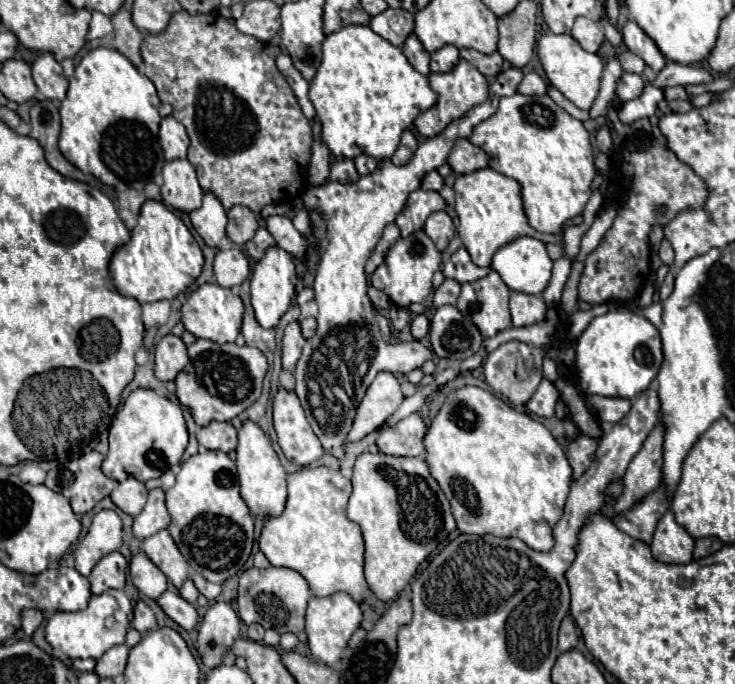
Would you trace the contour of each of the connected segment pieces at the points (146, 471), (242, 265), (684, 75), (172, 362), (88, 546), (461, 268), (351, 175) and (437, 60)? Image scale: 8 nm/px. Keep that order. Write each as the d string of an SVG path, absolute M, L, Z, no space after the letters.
M135 389L123 403L123 409L115 415L108 442L109 453L101 466L107 477L119 482L129 476L139 481L161 477L167 469L179 465L187 447L187 425L182 409L167 397L157 395L153 389Z
M239 249L217 251L213 269L215 269L217 283L227 289L241 285L249 277L249 261Z
M669 61L655 77L653 85L655 87L673 87L673 85L703 85L703 83L711 83L715 79L715 73L703 67L695 67L695 65L681 65L675 61Z
M165 335L155 347L155 377L171 381L189 363L187 347L177 335Z
M103 509L93 517L93 523L85 539L75 549L75 567L81 575L89 575L101 557L113 553L121 547L123 523L119 515L111 509Z
M461 247L459 251L455 251L455 253L449 257L449 261L443 265L445 277L455 279L457 283L471 283L471 281L483 279L489 271L491 271L489 267L485 267L485 269L477 267L477 265L471 261L471 257L469 257L469 253L467 253L465 247Z
M339 159L331 165L331 179L333 181L357 181L359 173L353 165L353 159Z
M445 45L439 51L431 53L431 71L441 71L447 73L451 71L459 61L459 51L453 45Z

